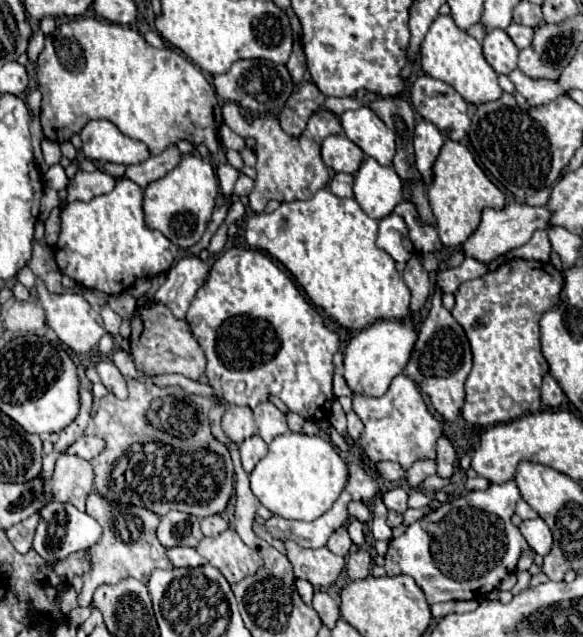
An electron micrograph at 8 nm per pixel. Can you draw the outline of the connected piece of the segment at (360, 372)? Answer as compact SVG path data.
M378 320L368 328L360 330L346 346L344 352L344 378L354 394L382 396L392 378L402 374L418 340L418 330L402 320Z

